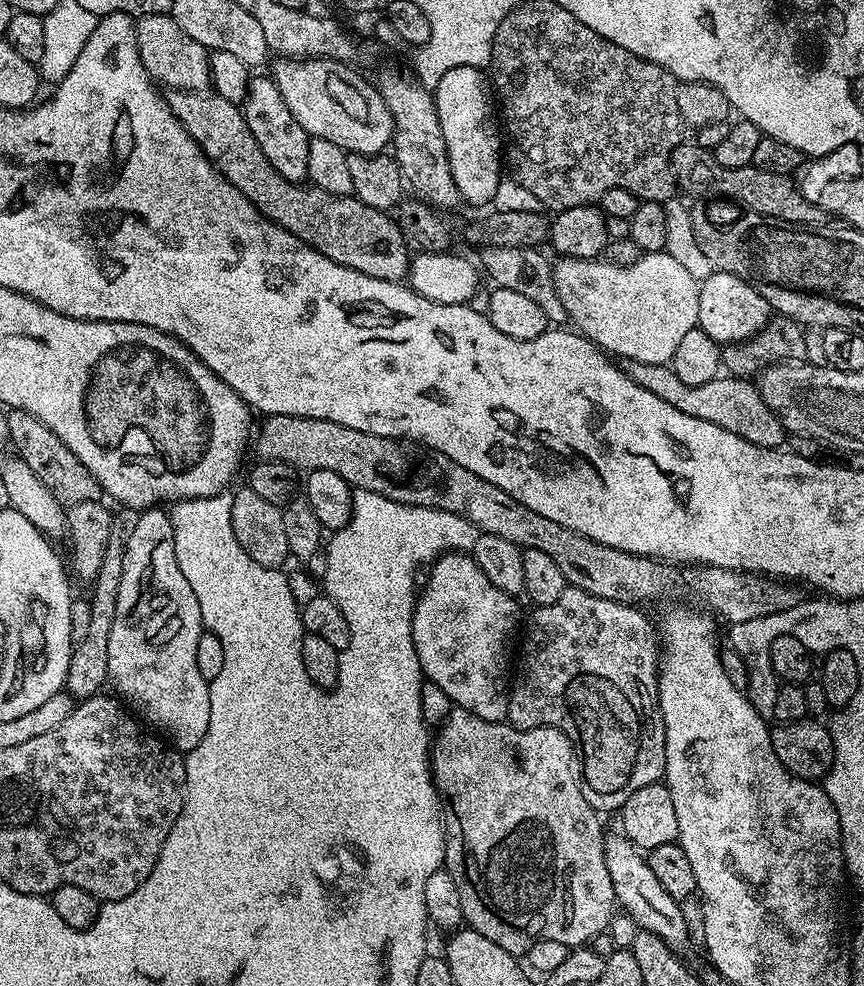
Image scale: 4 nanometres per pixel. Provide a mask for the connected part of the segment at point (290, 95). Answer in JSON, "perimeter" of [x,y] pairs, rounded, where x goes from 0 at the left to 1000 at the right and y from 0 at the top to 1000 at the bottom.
{"perimeter":[[[324,59],[313,70],[315,81],[322,87],[331,108],[336,108],[336,116],[345,120],[345,128],[354,132],[358,139],[377,140],[377,144],[387,144],[387,148],[397,150],[399,154],[441,157],[454,145],[454,121],[451,112],[447,112],[447,103],[439,89],[429,80],[416,77],[406,68],[406,64],[397,61],[378,59]]]}

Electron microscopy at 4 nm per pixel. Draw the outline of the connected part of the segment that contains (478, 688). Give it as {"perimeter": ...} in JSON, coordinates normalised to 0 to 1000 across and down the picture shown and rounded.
{"perimeter":[[[520,558],[505,565],[494,577],[495,589],[490,589],[481,605],[481,618],[477,620],[477,646],[479,647],[479,659],[484,663],[486,680],[491,683],[494,693],[508,696],[516,700],[516,704],[529,718],[544,720],[544,724],[553,724],[553,728],[563,728],[567,732],[583,732],[588,729],[588,703],[590,701],[590,677],[588,682],[588,660],[593,657],[593,644],[597,641],[597,612],[598,605],[586,602],[558,582],[553,570],[545,562],[537,558]]]}

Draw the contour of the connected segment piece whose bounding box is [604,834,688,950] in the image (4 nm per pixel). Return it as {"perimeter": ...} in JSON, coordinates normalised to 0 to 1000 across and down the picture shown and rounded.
{"perimeter":[[[721,846],[700,847],[699,865],[701,882],[706,882],[706,895],[711,895],[713,916],[736,937],[737,942],[766,951],[775,960],[791,963],[796,957],[796,933],[792,930],[788,914],[775,911],[766,903],[757,882],[752,882],[747,865],[722,849]]]}

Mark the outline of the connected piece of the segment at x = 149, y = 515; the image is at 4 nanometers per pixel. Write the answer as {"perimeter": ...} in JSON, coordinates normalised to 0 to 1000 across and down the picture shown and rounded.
{"perimeter":[[[185,513],[166,516],[159,522],[162,524],[153,541],[149,539],[146,544],[137,615],[125,648],[125,690],[172,735],[177,734],[175,737],[182,743],[193,747],[205,763],[216,765],[234,753],[234,748],[238,748],[238,736],[243,736],[243,691],[234,688],[229,680],[229,647],[238,638],[229,606],[225,606],[225,598],[220,598],[220,590],[215,590],[211,574],[206,574],[206,566],[201,562],[199,524],[188,516]]]}

